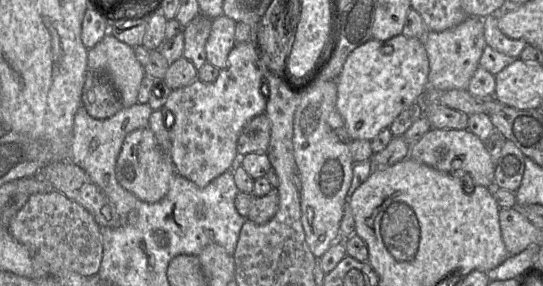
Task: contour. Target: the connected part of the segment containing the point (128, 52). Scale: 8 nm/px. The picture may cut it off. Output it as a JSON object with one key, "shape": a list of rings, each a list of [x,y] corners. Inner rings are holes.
{"shape":[[[107,33],[88,50],[88,71],[105,74],[115,87],[123,107],[137,103],[144,67],[137,60],[133,47]]]}

